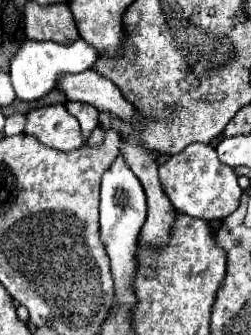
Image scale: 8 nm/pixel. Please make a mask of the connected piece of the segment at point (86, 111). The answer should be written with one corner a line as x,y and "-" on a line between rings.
68,101
66,109
78,119
78,123
82,127
82,139
86,141
90,137
90,133
100,125
98,109
88,103
80,103
80,101

